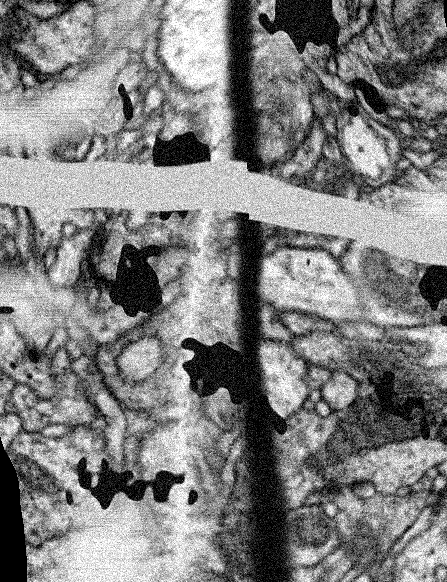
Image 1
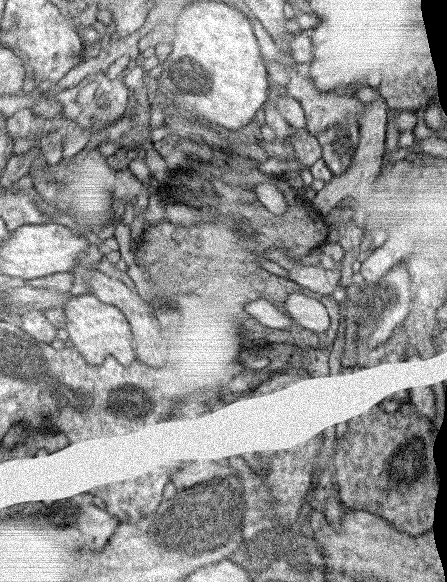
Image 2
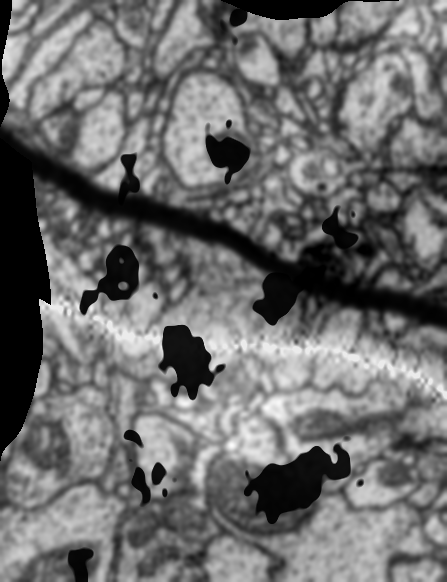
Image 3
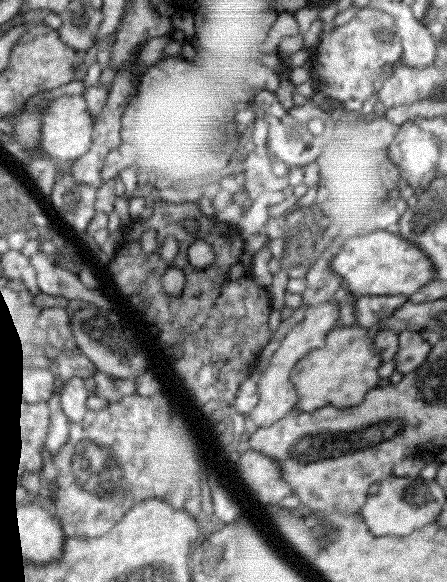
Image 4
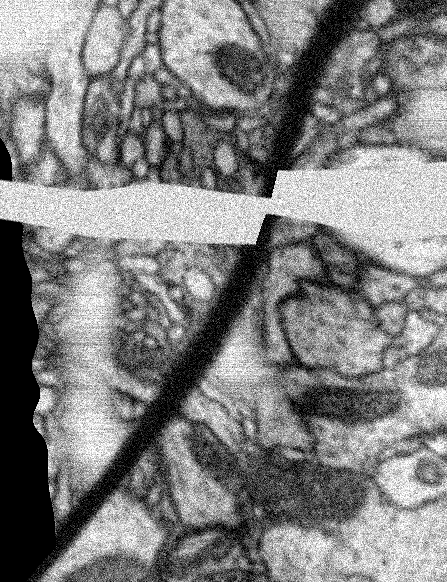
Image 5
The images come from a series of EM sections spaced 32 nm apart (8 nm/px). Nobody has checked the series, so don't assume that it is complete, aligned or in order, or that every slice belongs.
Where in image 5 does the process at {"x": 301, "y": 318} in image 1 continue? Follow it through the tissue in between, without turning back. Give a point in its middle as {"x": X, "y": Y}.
{"x": 381, "y": 286}

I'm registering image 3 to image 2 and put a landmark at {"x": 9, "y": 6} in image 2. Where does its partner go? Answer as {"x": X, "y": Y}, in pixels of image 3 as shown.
{"x": 403, "y": 65}

